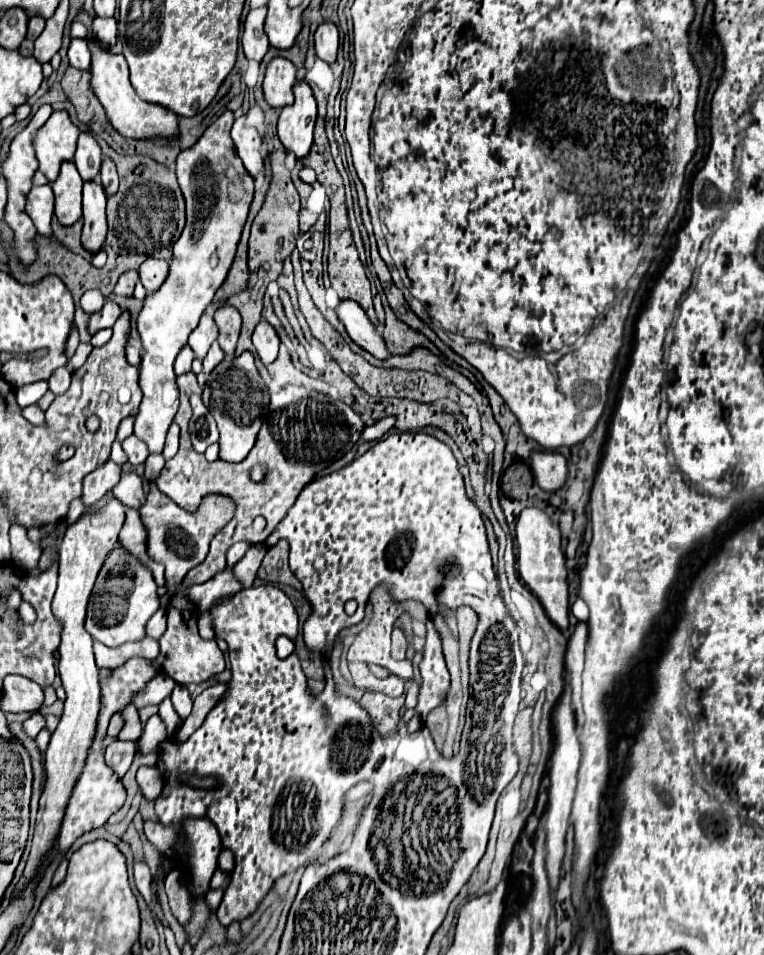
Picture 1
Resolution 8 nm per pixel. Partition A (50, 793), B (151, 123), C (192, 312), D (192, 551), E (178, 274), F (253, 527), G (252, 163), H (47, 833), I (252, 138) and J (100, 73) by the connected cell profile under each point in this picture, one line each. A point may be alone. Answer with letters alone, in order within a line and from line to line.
A H
B J
C E
D
F
G I

